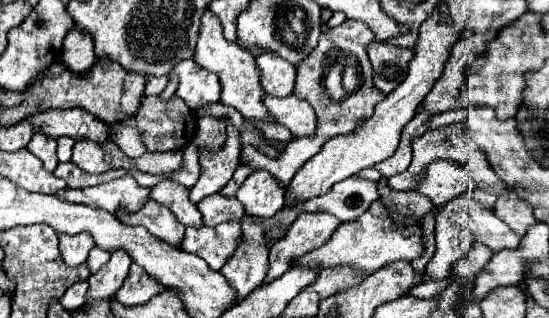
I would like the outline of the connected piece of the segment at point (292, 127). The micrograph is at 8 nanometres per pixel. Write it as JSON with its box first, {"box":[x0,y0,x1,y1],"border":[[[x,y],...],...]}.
{"box":[263,95,317,137],"border":[[[297,95],[289,97],[269,97],[263,99],[269,113],[275,117],[279,125],[285,125],[295,137],[311,137],[317,129],[317,117],[313,107],[299,99]]]}

